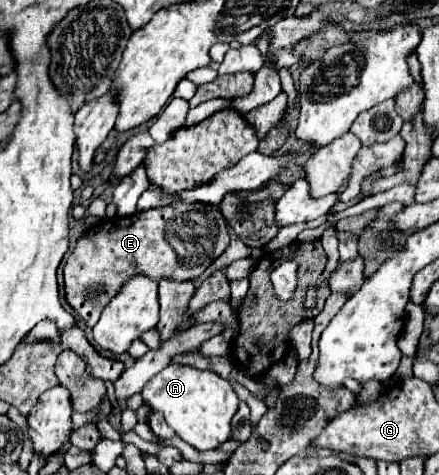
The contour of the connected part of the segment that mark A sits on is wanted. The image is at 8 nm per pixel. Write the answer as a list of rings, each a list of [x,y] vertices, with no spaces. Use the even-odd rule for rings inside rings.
[[[168,364],[142,390],[144,402],[160,412],[174,432],[198,450],[218,448],[230,438],[230,420],[238,412],[240,398],[232,384],[212,370],[198,370],[188,364]]]

